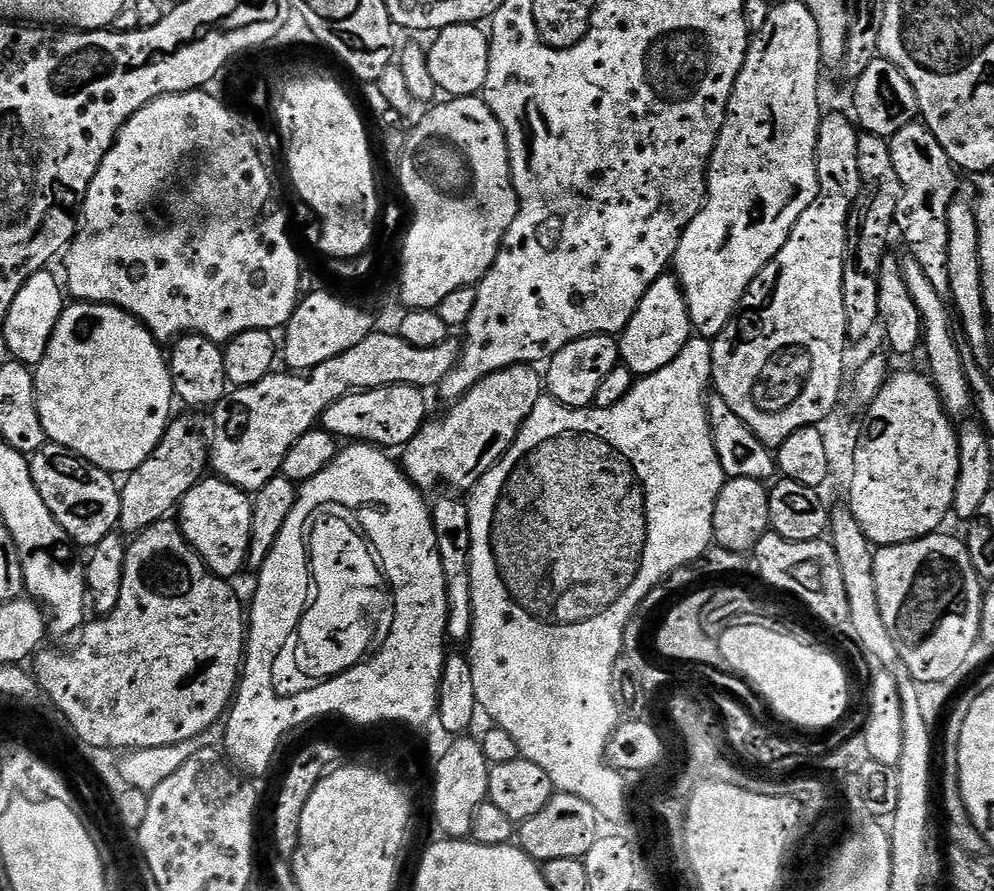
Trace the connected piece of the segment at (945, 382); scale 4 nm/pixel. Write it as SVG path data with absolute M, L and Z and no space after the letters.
M911 258L905 259L903 261L903 270L910 298L917 306L923 324L922 352L928 355L928 369L926 369L926 372L931 379L932 385L938 390L940 401L944 404L944 411L953 418L964 416L967 412L971 413L974 408L972 390L966 376L966 370L962 366L961 341L958 336L956 340L955 334L952 333L954 316L950 311L949 303L945 300L945 297L938 294L938 290L934 290L930 278L926 278L926 270L922 270L922 266L918 266L918 262Z

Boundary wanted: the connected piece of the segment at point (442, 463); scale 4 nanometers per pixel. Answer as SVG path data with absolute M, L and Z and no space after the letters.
M515 364L492 372L478 381L445 416L429 419L402 449L402 467L408 479L421 490L436 488L445 480L449 489L475 488L477 482L497 464L514 442L530 410L542 395L542 376L535 367Z

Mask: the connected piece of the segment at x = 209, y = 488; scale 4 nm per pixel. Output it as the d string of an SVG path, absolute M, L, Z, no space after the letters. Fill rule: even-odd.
M219 478L201 480L180 501L180 530L191 548L208 563L209 570L216 576L233 578L240 571L245 571L252 537L252 505L249 493L243 488L235 488Z

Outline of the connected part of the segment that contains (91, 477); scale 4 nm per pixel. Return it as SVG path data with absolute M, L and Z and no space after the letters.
M45 443L44 447L31 453L30 463L34 486L38 486L38 494L42 494L42 502L50 506L50 514L66 530L66 534L77 545L95 546L106 538L106 534L117 531L120 522L120 488L115 484L113 473L94 466L86 458L74 454L61 444Z

